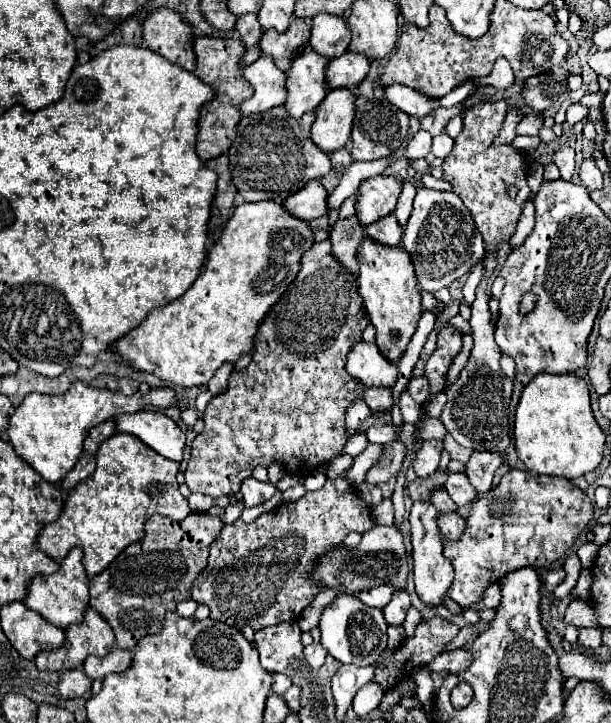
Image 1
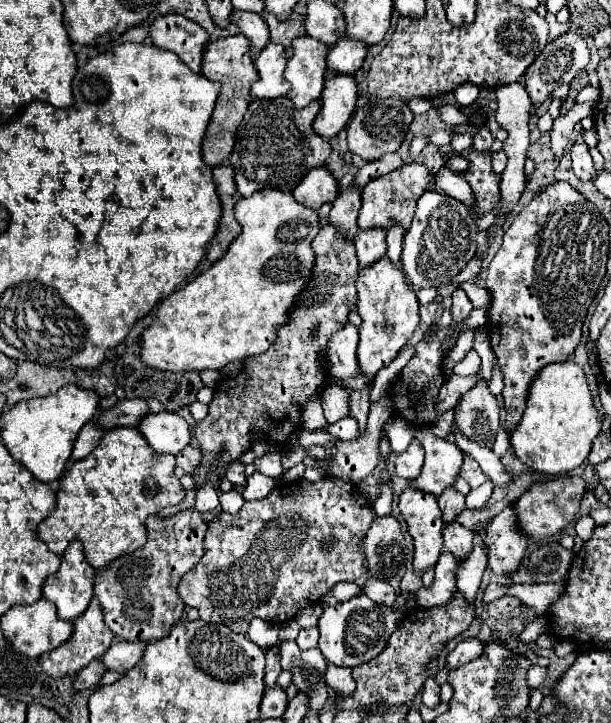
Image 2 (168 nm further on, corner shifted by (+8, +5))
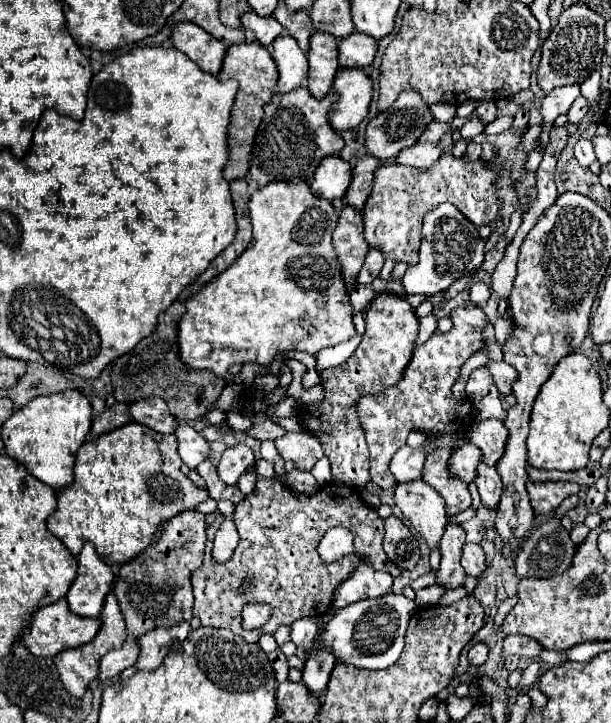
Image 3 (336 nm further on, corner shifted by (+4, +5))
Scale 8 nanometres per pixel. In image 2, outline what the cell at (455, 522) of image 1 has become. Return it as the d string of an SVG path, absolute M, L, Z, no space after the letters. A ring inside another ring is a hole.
M446 523L444 529L442 529L442 539L444 539L444 547L460 557L460 559L466 559L470 549L472 549L472 531L466 529L464 525L460 523Z

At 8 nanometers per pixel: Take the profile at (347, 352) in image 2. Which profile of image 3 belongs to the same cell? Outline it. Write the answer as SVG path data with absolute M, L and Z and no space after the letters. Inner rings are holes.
M274 181L268 187L254 191L248 207L254 225L254 241L224 273L214 277L196 297L186 301L186 313L178 325L182 361L194 369L210 369L228 381L232 363L260 363L268 367L286 351L306 351L316 355L320 349L334 347L354 335L352 305L332 245L332 233L338 221L332 203L310 193L306 181Z

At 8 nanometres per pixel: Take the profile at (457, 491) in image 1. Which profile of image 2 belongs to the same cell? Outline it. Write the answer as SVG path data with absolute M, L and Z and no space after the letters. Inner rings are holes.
M452 485L452 487L444 489L444 493L438 497L438 505L442 509L444 523L450 523L464 509L464 495Z

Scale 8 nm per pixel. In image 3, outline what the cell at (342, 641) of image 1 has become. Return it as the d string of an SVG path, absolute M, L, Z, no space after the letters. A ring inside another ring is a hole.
M388 593L376 599L356 601L344 609L336 609L334 617L328 621L322 645L330 647L338 661L360 667L360 669L386 669L394 665L404 649L404 633L408 621L414 613L414 601L404 595Z

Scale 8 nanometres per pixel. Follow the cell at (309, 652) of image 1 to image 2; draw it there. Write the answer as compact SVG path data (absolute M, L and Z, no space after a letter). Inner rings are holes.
M318 627L302 629L300 635L296 637L296 643L298 643L300 649L312 649L312 647L318 647Z

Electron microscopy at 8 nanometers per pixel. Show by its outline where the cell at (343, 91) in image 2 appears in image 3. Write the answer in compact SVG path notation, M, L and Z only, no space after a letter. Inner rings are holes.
M340 69L334 79L338 101L330 109L330 125L336 131L358 127L366 117L372 101L372 79L364 69Z

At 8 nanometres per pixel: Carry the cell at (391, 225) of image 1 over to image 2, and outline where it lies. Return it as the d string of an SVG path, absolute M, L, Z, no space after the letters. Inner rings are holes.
M366 229L358 231L354 237L356 255L362 267L372 265L386 255L386 231L384 229Z

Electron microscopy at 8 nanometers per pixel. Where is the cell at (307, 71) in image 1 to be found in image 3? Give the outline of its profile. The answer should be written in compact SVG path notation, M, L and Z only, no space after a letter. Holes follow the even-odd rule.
M314 33L310 39L308 61L308 89L312 97L322 99L330 91L338 71L338 39L328 33Z

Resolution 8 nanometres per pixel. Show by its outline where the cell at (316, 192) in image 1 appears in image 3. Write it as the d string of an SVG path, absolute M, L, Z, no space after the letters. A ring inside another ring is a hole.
M332 155L318 165L310 187L314 195L332 201L336 197L344 197L350 181L352 181L350 163L338 155Z

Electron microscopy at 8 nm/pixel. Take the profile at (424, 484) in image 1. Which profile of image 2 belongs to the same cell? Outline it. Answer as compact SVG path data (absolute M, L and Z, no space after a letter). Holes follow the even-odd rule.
M420 425L414 435L426 449L426 461L418 479L410 481L410 487L438 497L446 487L454 485L462 467L462 451L454 443L436 437L426 425Z

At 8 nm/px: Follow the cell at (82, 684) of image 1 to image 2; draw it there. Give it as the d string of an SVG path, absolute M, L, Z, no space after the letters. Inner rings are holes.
M92 661L90 665L86 665L84 669L80 669L74 677L74 691L84 691L84 689L90 689L94 685L98 685L102 673L106 669L102 667L100 661Z

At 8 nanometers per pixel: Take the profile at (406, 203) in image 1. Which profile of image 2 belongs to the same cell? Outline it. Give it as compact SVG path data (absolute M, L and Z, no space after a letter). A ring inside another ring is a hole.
M392 221L392 225L388 227L388 257L392 261L400 261L400 253L402 253L402 237L404 237L404 227L396 221Z

